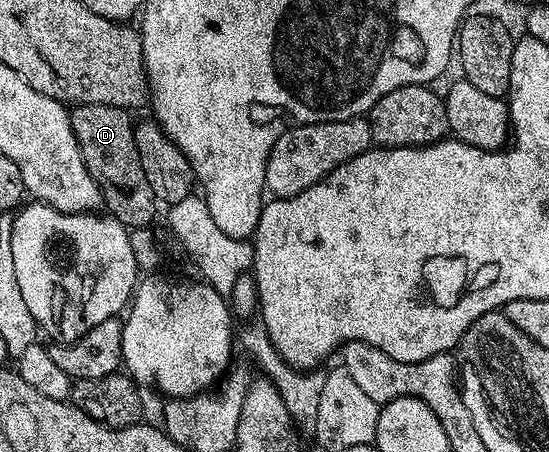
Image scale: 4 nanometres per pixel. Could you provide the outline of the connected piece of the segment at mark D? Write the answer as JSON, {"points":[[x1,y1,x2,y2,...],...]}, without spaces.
{"points":[[76,105,70,110,73,135,77,135,77,143,81,147,81,159,85,159,85,167,89,167,89,175,99,184,103,196,103,205,110,216,116,217,128,230,147,229,155,217,157,202,153,195,153,187,149,187,149,179,145,179,145,170,141,167,141,155,137,155,135,142,135,125,131,121,132,114,125,109,112,105]]}

